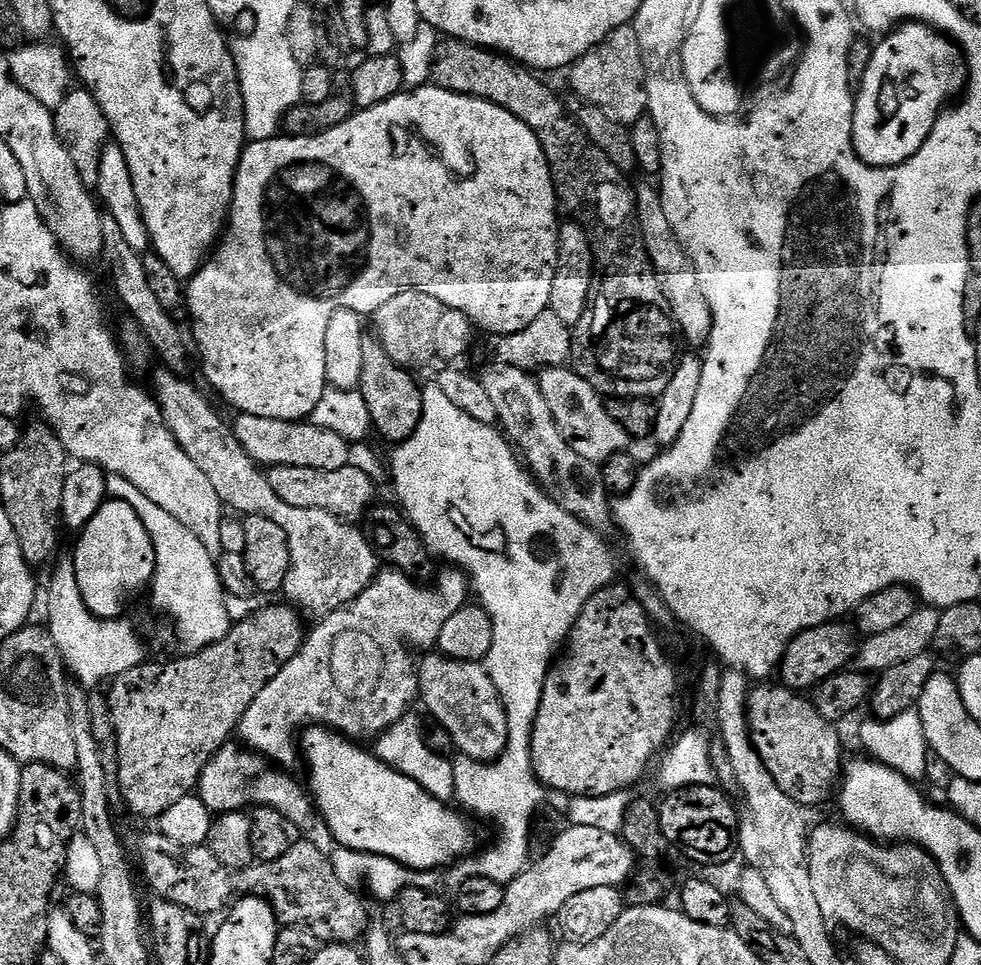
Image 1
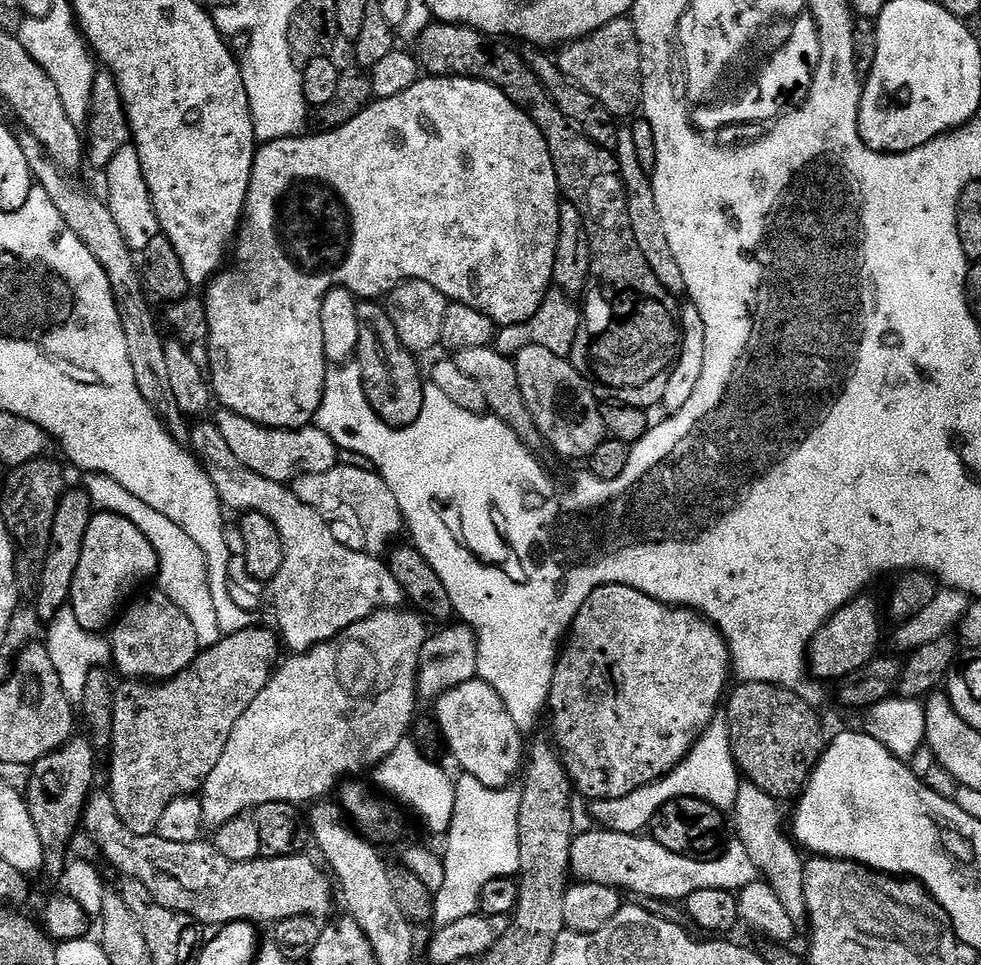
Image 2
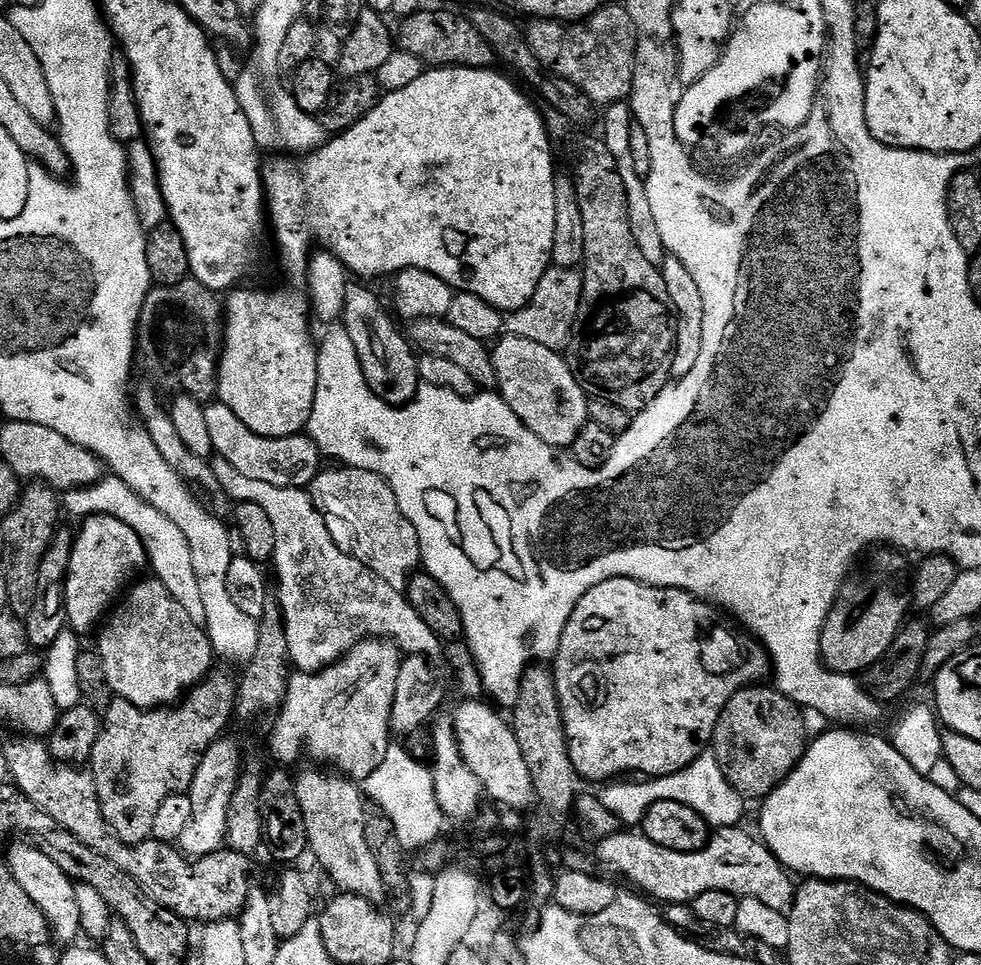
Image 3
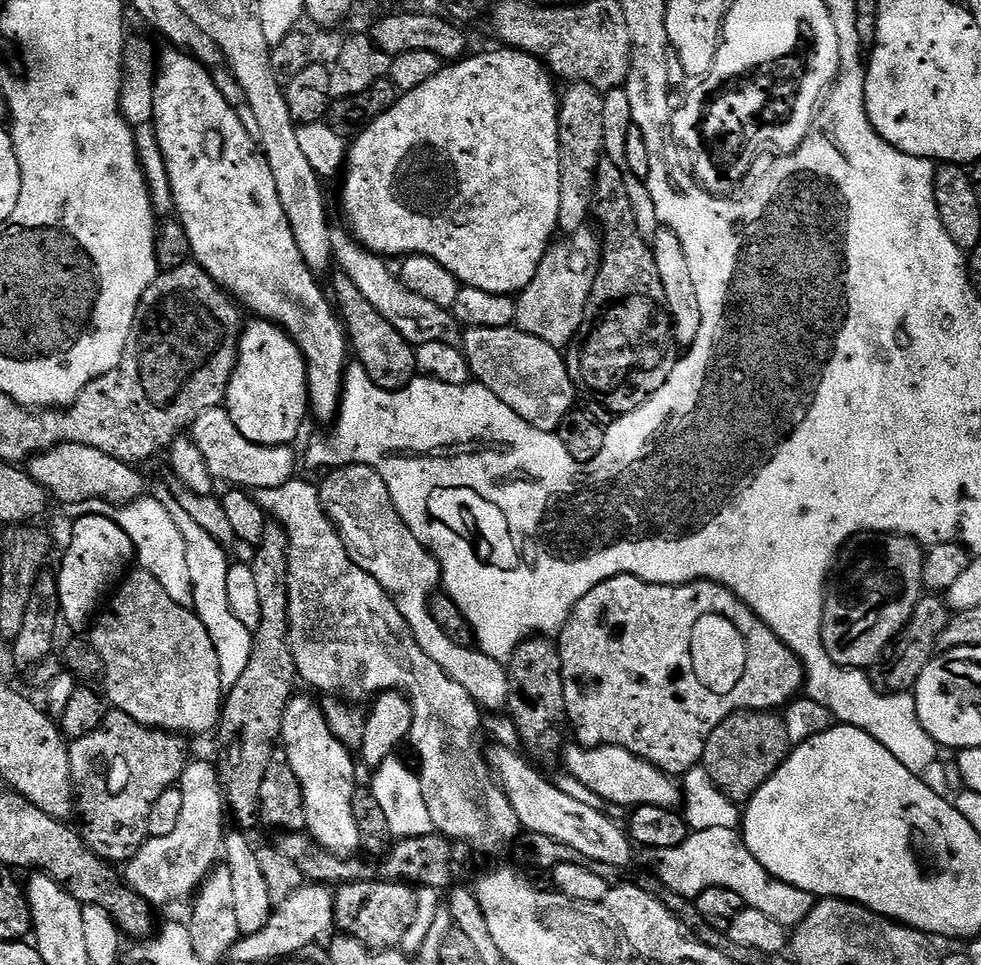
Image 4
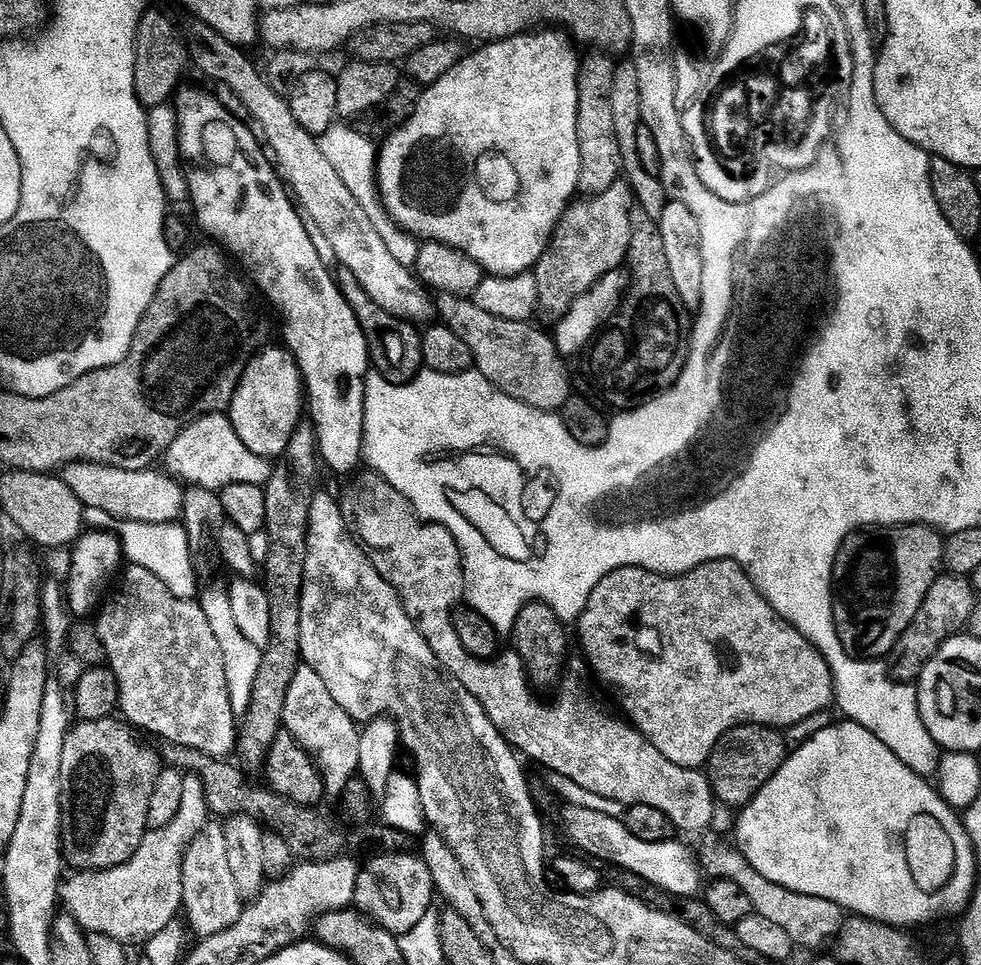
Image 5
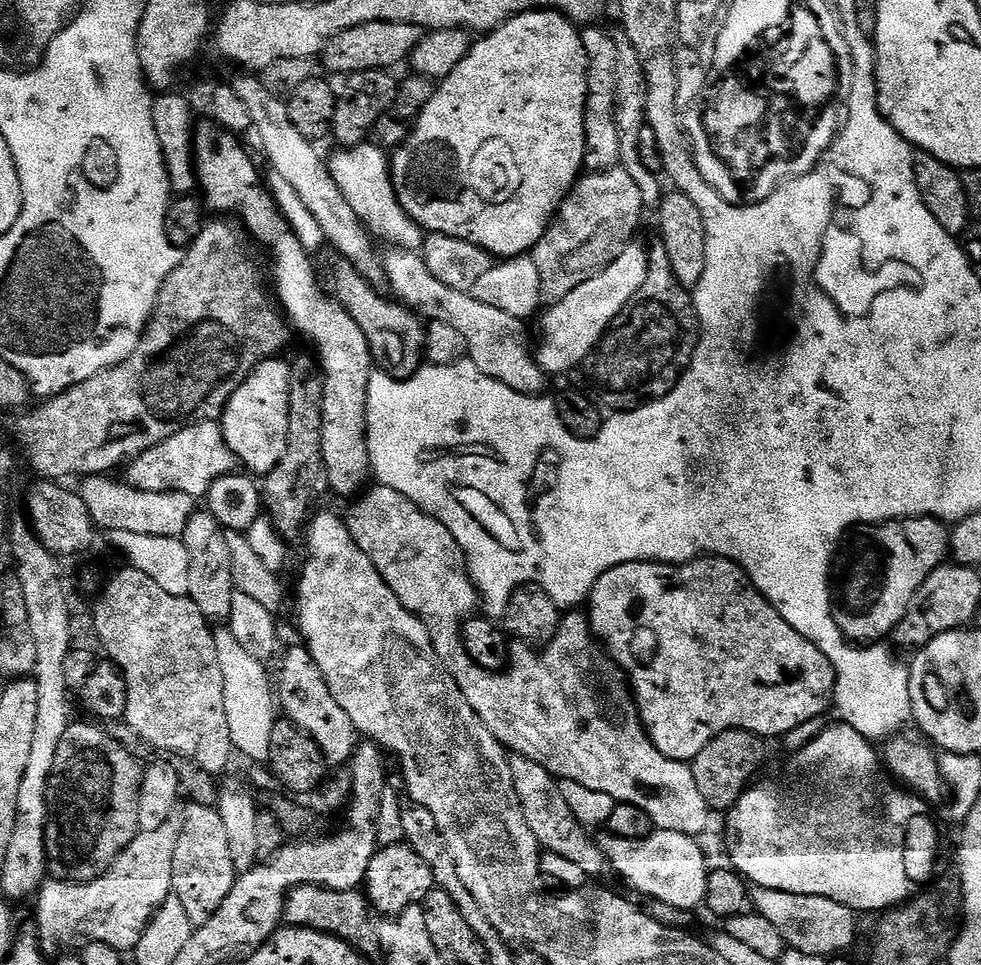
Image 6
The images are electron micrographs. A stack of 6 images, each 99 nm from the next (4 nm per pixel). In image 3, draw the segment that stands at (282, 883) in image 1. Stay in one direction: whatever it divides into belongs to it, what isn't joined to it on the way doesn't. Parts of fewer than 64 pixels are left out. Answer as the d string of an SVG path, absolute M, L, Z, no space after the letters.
M16 739L18 740L4 748L4 760L8 763L9 774L12 775L9 776L11 783L15 784L22 794L26 794L26 798L30 798L30 802L34 802L34 806L38 806L38 810L50 814L50 818L54 818L54 822L58 822L60 828L65 828L67 832L74 834L74 838L78 838L78 842L82 842L82 846L90 846L90 850L94 850L98 854L102 854L102 858L114 862L114 866L118 866L118 870L130 874L130 878L134 878L134 882L138 882L141 892L148 899L153 900L156 904L161 904L166 910L178 914L189 922L227 920L241 915L250 889L248 879L252 876L251 863L253 861L249 857L231 850L221 850L209 856L191 860L180 851L179 847L163 844L160 840L149 838L140 844L123 844L117 836L112 835L106 818L102 814L102 806L98 802L98 786L94 782L91 771L80 766L58 762L43 739Z

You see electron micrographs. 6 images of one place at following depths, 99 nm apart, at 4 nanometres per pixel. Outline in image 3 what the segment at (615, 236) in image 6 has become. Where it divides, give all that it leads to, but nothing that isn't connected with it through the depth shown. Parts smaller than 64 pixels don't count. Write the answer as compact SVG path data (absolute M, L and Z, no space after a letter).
M549 266L546 274L542 274L542 282L538 282L538 290L534 290L534 298L530 298L522 310L507 317L507 335L526 338L530 342L538 342L538 346L546 346L546 350L563 353L572 342L583 289L584 278L577 269Z

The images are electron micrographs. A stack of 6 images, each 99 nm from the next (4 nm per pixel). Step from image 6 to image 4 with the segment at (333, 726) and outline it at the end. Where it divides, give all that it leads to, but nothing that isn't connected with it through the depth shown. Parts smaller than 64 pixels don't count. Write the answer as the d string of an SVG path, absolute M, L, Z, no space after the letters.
M293 695L282 722L282 751L288 755L290 770L298 774L304 795L306 832L326 851L339 858L352 858L361 851L360 827L354 816L352 799L358 787L353 753L333 734L324 709L308 696Z

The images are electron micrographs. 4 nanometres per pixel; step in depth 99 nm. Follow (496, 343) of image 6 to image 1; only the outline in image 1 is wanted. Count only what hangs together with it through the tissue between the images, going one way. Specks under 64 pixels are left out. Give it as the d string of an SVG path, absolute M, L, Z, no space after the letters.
M571 367L545 368L539 373L538 379L540 393L542 398L546 398L546 404L554 414L558 430L568 439L570 446L574 446L574 450L582 454L582 458L603 466L607 460L629 447L628 432L622 430L622 426L614 422L614 418L610 418L605 397Z

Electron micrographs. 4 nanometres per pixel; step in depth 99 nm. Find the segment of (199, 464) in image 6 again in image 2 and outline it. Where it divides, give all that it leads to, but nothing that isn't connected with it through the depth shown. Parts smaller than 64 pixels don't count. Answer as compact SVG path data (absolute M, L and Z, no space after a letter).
M227 410L217 411L214 417L216 429L222 434L226 446L230 446L234 458L242 462L254 474L262 474L262 478L270 478L270 482L291 485L293 480L306 474L326 474L326 470L337 467L338 449L336 443L320 428L266 428L255 424L250 418L242 418L242 414L234 414Z

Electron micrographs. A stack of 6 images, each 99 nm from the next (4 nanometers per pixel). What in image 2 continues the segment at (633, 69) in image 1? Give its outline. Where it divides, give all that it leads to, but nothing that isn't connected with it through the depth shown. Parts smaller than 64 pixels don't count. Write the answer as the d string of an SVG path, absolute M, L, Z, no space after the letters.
M625 18L615 20L606 26L599 28L597 32L591 32L588 36L583 36L580 40L573 40L572 43L563 45L559 49L558 63L562 74L570 78L582 90L589 92L610 114L617 118L628 116L632 111L639 109L642 104L640 95L640 43L634 34L634 26L631 19Z

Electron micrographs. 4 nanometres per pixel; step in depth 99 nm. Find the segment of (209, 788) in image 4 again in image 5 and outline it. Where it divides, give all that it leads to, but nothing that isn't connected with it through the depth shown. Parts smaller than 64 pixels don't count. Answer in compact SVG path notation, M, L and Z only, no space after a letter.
M193 774L185 775L184 781L182 782L182 806L178 809L178 814L174 818L174 822L170 822L170 826L165 828L157 828L155 830L149 830L142 838L142 846L138 846L138 850L131 856L131 858L122 866L114 866L110 870L105 872L86 872L83 870L77 871L76 876L69 875L66 882L61 883L59 899L68 907L68 912L85 928L85 933L91 934L97 932L98 934L106 934L110 938L121 942L129 942L133 940L134 943L143 945L150 938L154 938L154 934L158 934L162 930L166 930L166 926L170 926L174 921L181 915L184 906L184 891L182 890L182 865L184 864L184 855L186 850L189 848L197 836L208 827L210 823L210 813L206 802L206 794L203 793L203 784L200 778Z

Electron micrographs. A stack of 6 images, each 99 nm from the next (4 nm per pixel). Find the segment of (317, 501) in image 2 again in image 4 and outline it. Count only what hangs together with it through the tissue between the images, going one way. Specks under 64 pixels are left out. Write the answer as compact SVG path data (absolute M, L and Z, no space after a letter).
M346 464L343 468L333 468L327 473L324 481L319 481L320 500L324 510L340 532L340 537L348 545L350 558L366 574L370 574L391 596L394 606L398 606L398 614L410 626L412 636L418 646L470 698L474 698L481 709L489 713L499 713L508 707L508 669L501 661L490 658L485 652L463 648L458 642L450 642L446 634L442 634L438 622L434 622L434 614L430 614L428 602L441 587L442 579L440 562L433 552L402 522L402 514L394 506L394 498L390 498L390 490L386 490L386 482L382 474L378 474L370 466Z

